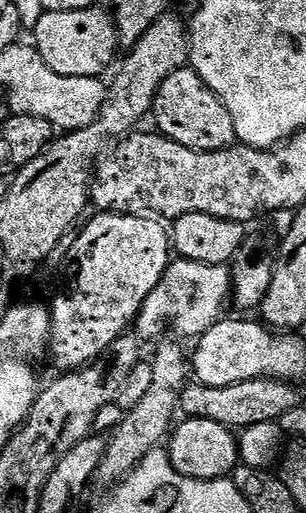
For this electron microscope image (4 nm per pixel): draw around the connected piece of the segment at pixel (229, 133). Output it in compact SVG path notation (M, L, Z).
M189 65L172 73L172 77L160 85L158 95L154 98L152 119L158 122L157 130L161 134L197 151L219 151L233 147L238 138L236 125L232 125L232 113L228 113L224 101L220 101L220 97L216 97L216 93L204 85L204 81Z

